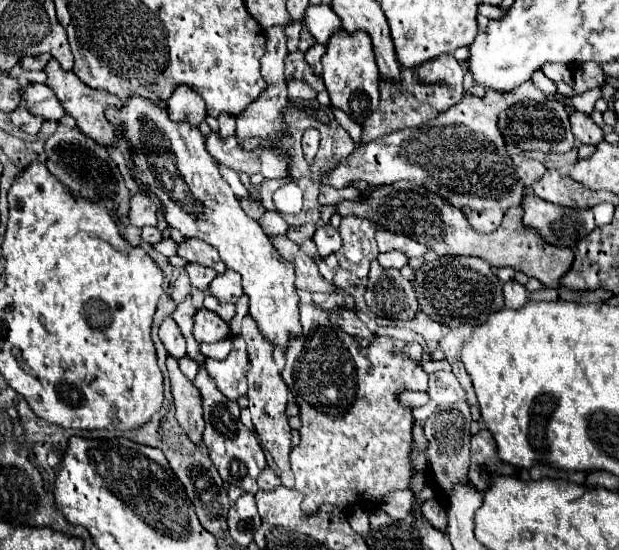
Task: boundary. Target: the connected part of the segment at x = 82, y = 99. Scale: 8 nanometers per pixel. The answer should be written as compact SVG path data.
M52 58L48 62L48 66L44 68L46 76L48 76L48 86L54 90L54 94L58 96L60 104L64 106L64 110L76 120L76 126L90 138L94 138L96 142L104 144L104 146L110 146L110 144L120 144L122 138L116 136L112 124L106 120L104 116L104 106L120 106L120 98L118 96L112 96L110 92L100 92L100 90L94 90L94 88L88 88L84 82L80 82L80 78L74 74L74 72L66 72L60 68L60 64Z

